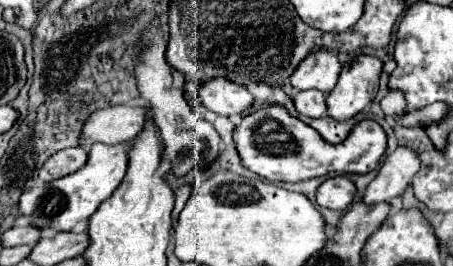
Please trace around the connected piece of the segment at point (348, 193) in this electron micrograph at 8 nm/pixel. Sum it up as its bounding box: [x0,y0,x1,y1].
[317,176,355,212]

